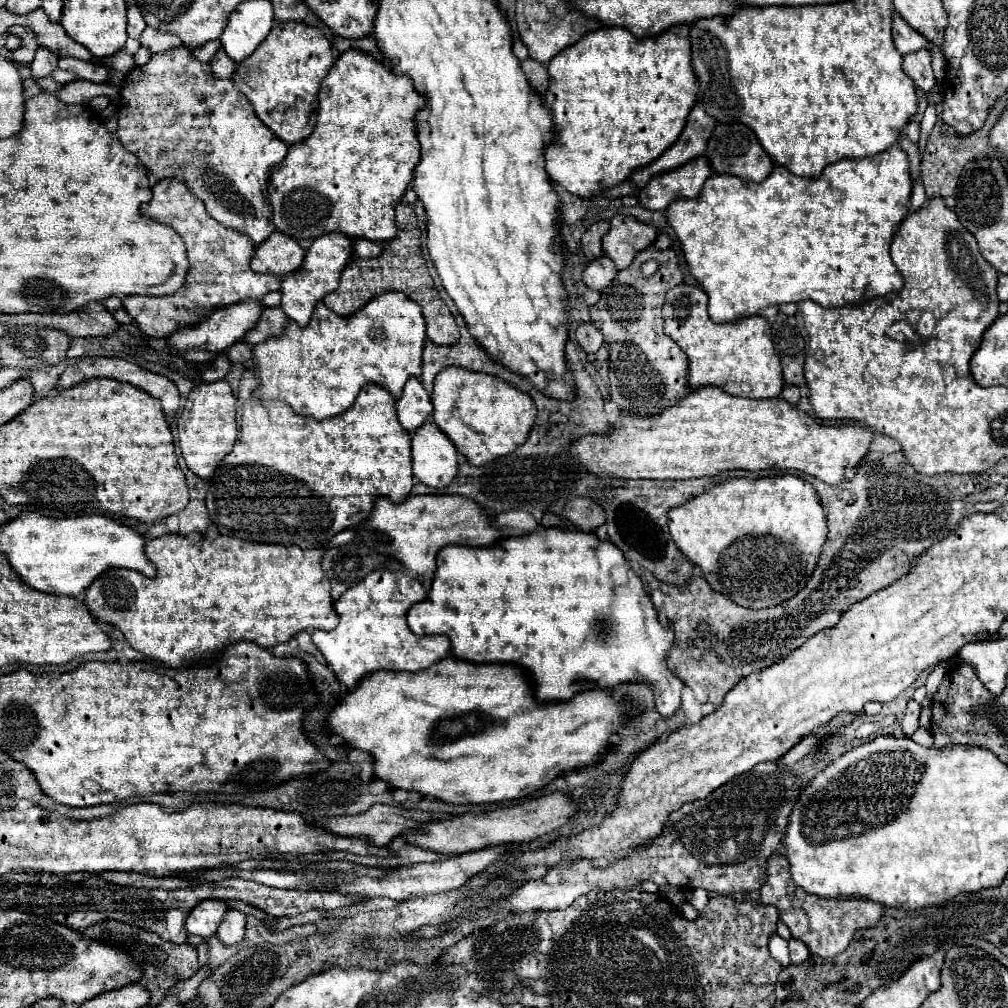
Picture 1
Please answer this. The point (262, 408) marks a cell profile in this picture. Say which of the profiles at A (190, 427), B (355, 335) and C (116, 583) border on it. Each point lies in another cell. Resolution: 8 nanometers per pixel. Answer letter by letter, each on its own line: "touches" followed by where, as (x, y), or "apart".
A: touches (235, 439)
B: touches (308, 415)
C: touches (266, 543)

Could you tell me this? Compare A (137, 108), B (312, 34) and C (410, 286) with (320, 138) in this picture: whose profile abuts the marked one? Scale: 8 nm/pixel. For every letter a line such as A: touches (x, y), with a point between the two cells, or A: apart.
A: touches (268, 187)
B: touches (318, 107)
C: touches (395, 223)

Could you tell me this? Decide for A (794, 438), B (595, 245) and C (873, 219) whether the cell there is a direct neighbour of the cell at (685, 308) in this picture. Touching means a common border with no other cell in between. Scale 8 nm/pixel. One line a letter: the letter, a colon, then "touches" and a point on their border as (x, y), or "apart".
A: touches (735, 395)
B: apart
C: touches (709, 314)

